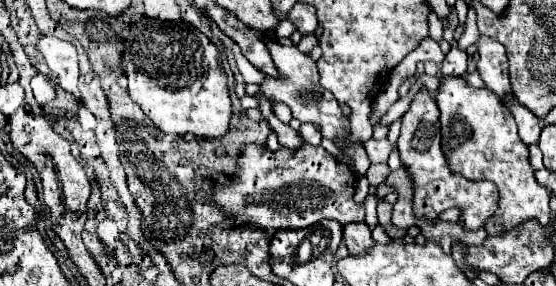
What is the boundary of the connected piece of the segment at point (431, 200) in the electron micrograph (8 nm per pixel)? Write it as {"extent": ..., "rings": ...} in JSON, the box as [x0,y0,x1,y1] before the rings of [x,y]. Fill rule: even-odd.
{"extent":[396,90,498,230],"rings":[[[426,90],[418,92],[410,110],[402,116],[402,130],[396,142],[400,152],[402,166],[412,178],[414,198],[412,208],[418,218],[426,218],[430,222],[438,222],[440,214],[448,208],[460,208],[462,216],[458,224],[464,230],[480,230],[486,226],[488,218],[494,216],[498,208],[498,192],[492,182],[472,182],[448,168],[448,160],[440,146],[440,120],[438,120],[438,106],[434,98],[428,96]]]}

